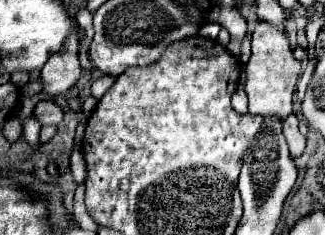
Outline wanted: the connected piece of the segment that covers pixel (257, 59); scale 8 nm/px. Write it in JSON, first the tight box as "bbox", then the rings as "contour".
{"bbox":[245,23,299,121],"contour":[[[259,23],[251,37],[251,57],[247,61],[247,79],[245,91],[249,95],[249,113],[255,115],[275,115],[279,121],[287,119],[293,111],[293,89],[299,79],[299,61],[293,59],[285,29]]]}

